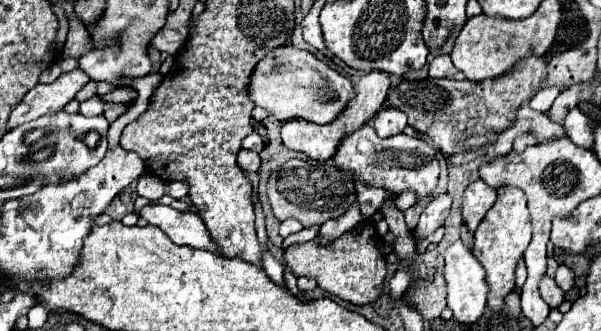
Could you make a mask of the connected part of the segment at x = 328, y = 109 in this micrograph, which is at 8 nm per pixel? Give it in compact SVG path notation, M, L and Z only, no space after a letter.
M293 45L283 49L273 49L259 61L255 73L251 75L249 95L255 105L267 109L279 121L289 119L305 119L317 125L325 125L335 121L347 107L347 103L355 97L355 85L351 79L339 75L315 55L307 51L299 51Z

